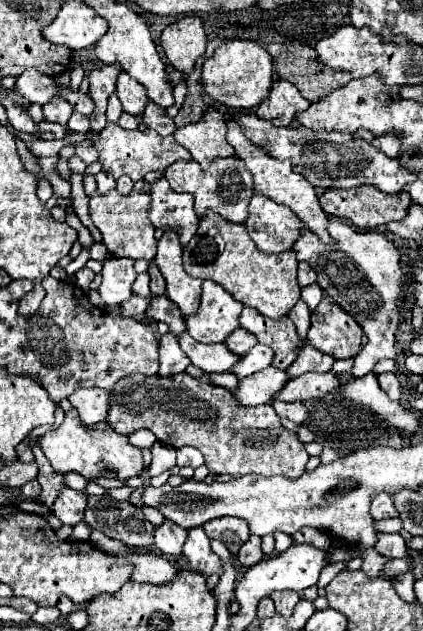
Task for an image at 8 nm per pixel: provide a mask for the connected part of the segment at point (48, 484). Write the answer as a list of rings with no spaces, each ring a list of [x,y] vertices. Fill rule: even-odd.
[[[33,444],[33,454],[35,454],[35,462],[39,466],[39,474],[37,474],[37,482],[41,486],[41,494],[35,498],[37,504],[47,504],[47,508],[53,506],[57,492],[65,486],[63,482],[63,474],[57,474],[51,466],[49,460],[45,458],[45,454],[41,452],[41,448],[37,444]]]

